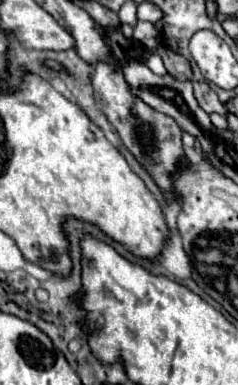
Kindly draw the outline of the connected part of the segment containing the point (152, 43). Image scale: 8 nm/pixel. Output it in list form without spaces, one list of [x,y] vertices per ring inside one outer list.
[[[138,21],[136,23],[136,29],[134,29],[134,41],[136,43],[144,45],[146,49],[156,49],[158,39],[160,39],[160,33],[156,31],[154,23],[148,23],[148,21]]]

